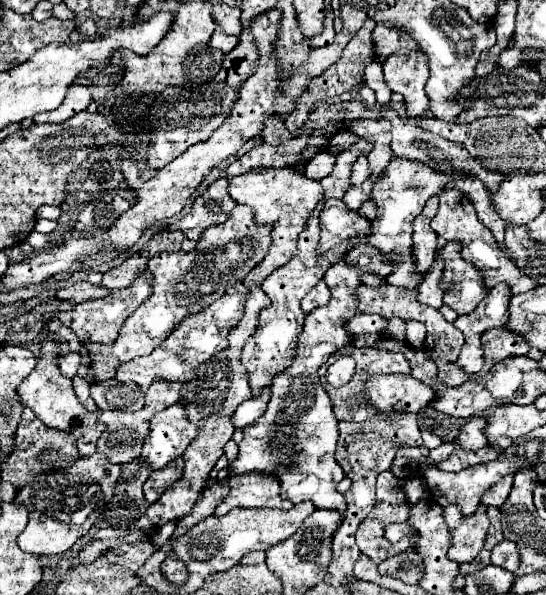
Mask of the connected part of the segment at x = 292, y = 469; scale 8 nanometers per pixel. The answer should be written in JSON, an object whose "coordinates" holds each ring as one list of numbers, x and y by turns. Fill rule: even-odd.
{"coordinates":[[344,258,336,264,330,266,330,270,324,276,330,292,332,292,332,300,328,306,324,308,316,308,306,316,304,322,304,330,298,338,298,348,296,348,296,356,290,368,286,368,284,372,280,372,272,386,270,386,270,402,268,408,264,412,262,418,258,418,252,426,244,428,244,440,240,442,240,452,238,458,232,462,230,466,230,476,232,474,244,474,244,472,260,472,260,474,276,474,276,478,280,478,280,496,288,498,292,504,300,504,304,500,310,500,316,508,324,508,324,510,340,510,342,518,346,514,344,510,344,494,340,494,336,490,336,484,346,476,342,466,334,460,334,450,336,450,336,442,338,442,338,426,336,426,336,416,332,412,332,404,328,394,324,392,324,388,320,386,320,378,318,378,318,368,322,364,326,364,326,360,330,358,330,354,334,354,336,350,340,350,342,346,348,344,350,336,344,330,344,322,348,318,354,318,360,310,356,308,356,288,360,286,360,272,356,270,356,266,348,266,348,262,344,262]]}

